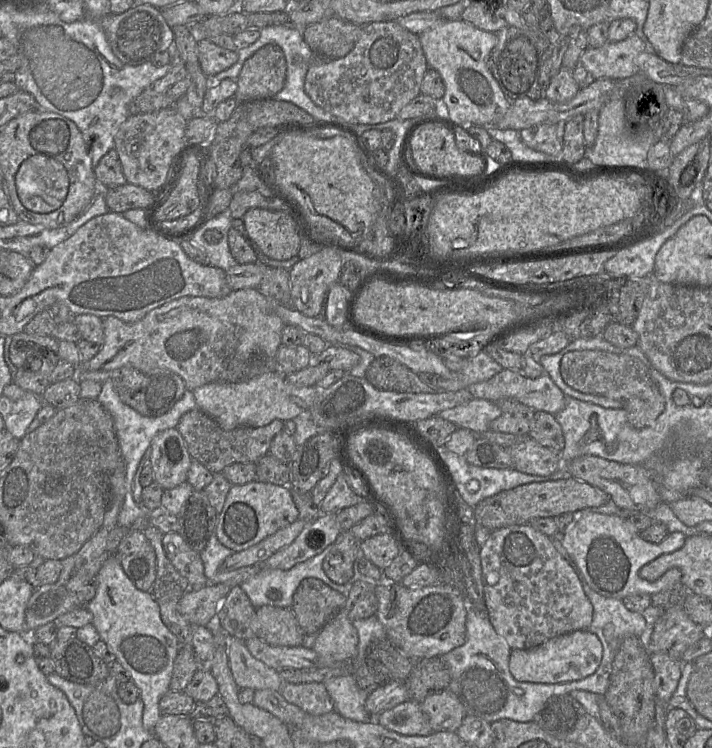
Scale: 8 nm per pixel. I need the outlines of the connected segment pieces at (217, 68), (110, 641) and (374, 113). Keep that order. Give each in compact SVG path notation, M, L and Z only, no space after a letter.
M208 39L197 43L197 56L206 76L214 76L233 66L238 60L238 52L224 49Z
M115 555L96 574L95 596L85 606L92 614L92 625L141 691L144 704L142 724L153 731L161 718L159 702L170 690L174 660L181 648L176 636L164 625L160 608L152 594L135 587Z
M396 20L372 22L363 26L357 43L346 56L337 59L327 59L319 58L314 54L314 62L310 64L305 77L305 91L316 105L349 124L379 124L395 119L400 110L421 93L421 83L428 68L419 35L403 28Z

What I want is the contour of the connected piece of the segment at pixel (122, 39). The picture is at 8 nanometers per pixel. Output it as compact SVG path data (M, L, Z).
M135 3L124 13L110 13L102 19L102 26L113 53L127 65L151 62L157 53L171 50L174 46L174 33L165 21L162 10L150 4Z

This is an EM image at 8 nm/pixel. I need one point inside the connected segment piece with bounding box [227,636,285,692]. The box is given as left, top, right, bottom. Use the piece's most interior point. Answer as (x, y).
(248, 672)

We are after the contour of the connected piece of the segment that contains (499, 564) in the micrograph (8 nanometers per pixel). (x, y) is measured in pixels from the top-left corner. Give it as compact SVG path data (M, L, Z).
M529 524L490 532L480 548L483 598L496 633L511 649L528 649L556 636L589 627L593 606L569 563L546 536Z

